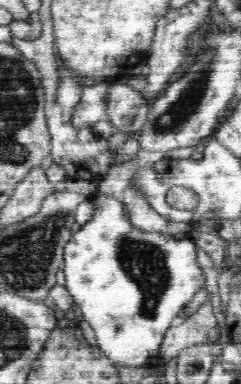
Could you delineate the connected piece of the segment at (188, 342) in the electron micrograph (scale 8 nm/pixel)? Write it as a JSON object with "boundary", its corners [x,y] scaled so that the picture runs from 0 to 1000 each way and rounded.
{"boundary":[[[859,763],[859,784],[851,784],[817,807],[801,815],[776,833],[763,833],[751,844],[726,841],[710,846],[680,872],[680,885],[664,909],[664,938],[685,943],[714,935],[714,930],[734,930],[755,909],[780,904],[838,896],[859,891],[867,878],[863,867],[900,849],[896,826],[888,823],[888,810],[880,807],[880,792],[863,779],[867,763]]]}

